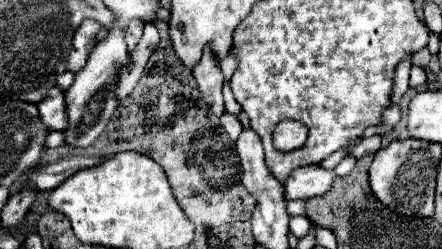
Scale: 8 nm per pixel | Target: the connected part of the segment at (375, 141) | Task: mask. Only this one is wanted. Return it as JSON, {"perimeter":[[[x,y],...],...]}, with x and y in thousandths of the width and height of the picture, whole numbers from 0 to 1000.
{"perimeter":[[[848,538],[848,546],[839,546],[839,554],[817,554],[817,570],[794,602],[794,618],[799,618],[803,635],[817,635],[817,627],[826,627],[826,618],[853,610],[857,594],[862,594],[862,538]]]}

